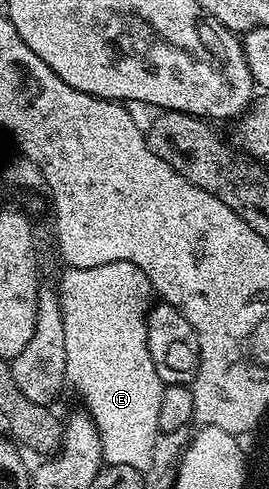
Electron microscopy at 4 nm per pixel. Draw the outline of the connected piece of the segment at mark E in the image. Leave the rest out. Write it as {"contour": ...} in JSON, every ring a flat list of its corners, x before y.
{"contour":[[126,261,103,263,99,267,83,267,82,269,66,268,64,272,65,274,61,277,61,285,58,284,56,290,63,311,63,343,67,343,66,382,77,388,77,393,81,396,82,403,85,404,82,405,84,412,89,414,99,431,99,439,103,443,103,455,105,456,104,464,135,467,142,471,148,470,148,465,153,461,153,444,156,443,157,436,159,436,159,403,163,388,159,379,159,371,155,371,155,367,149,364,151,351,147,351,147,323,145,319,155,297,153,285,147,279,147,275,143,275,143,271,139,271,139,267,135,267,135,263,127,263]]}

